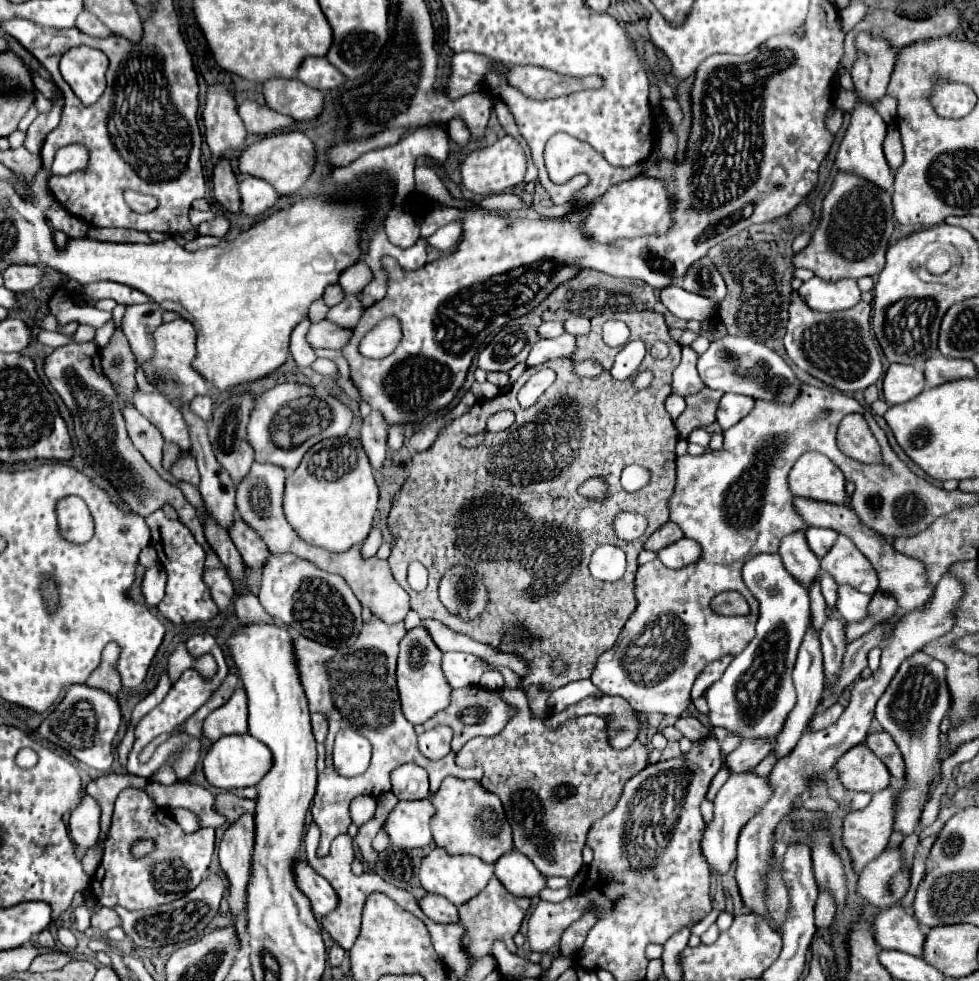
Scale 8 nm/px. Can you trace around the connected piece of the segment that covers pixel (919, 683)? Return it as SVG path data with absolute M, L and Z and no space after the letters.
M916 651L910 655L896 671L894 679L890 681L886 693L880 697L876 705L876 719L884 727L886 733L892 735L898 749L904 755L906 761L906 783L908 789L900 795L900 803L896 807L894 815L894 829L902 831L904 835L910 835L918 821L920 813L926 801L926 795L940 775L940 721L946 717L950 709L950 693L946 687L946 675L944 665L926 655L924 651Z

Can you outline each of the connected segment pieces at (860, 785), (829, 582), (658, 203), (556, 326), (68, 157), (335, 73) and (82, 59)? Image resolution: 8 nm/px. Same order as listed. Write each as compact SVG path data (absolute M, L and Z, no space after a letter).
M866 745L846 751L836 763L836 771L842 785L850 791L876 793L886 789L892 779L886 765Z
M824 573L822 575L822 593L824 593L824 599L826 599L826 603L830 605L830 609L834 609L836 607L836 581L832 579L832 575L828 575L828 573Z
M632 179L614 185L602 196L602 201L586 219L584 233L596 243L612 243L620 237L662 235L672 225L671 200L662 183L656 179Z
M548 321L548 323L542 323L538 329L538 337L542 339L550 339L550 337L558 337L564 333L564 327L560 321Z
M66 145L62 147L56 157L54 157L54 165L50 167L50 171L40 169L38 177L50 177L52 175L68 175L74 171L84 171L88 163L88 151L82 145Z
M306 57L306 61L302 61L296 77L302 83L306 83L314 89L320 89L320 91L336 89L346 81L346 77L334 65L330 65L326 59L318 59L318 57Z
M62 55L60 71L84 105L92 105L106 87L106 55Z

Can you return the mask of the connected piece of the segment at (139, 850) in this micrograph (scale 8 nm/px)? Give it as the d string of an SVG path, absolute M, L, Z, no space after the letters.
M140 839L133 844L132 854L135 857L143 857L150 854L155 849L155 844L150 839Z

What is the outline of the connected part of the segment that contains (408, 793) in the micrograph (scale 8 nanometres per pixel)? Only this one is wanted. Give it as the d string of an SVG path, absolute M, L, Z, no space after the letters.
M416 763L400 765L392 771L392 793L398 799L426 799L428 797L428 775L426 769Z

